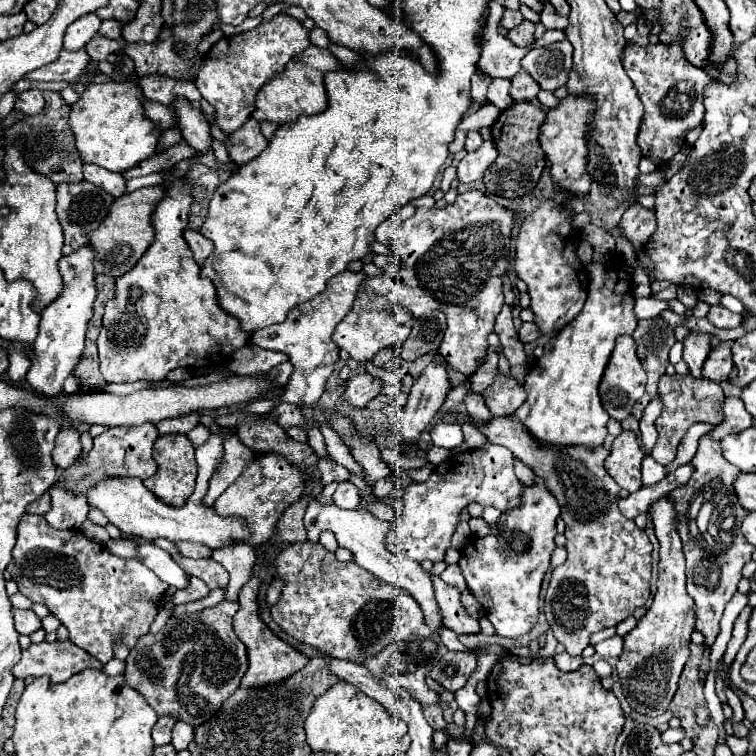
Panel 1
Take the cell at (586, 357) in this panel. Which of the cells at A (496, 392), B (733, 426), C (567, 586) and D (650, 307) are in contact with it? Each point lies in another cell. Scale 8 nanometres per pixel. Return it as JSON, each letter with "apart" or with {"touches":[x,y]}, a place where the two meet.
{"A":{"touches":[523,403]},"B":"apart","C":{"touches":[549,445]},"D":{"touches":[633,310]}}

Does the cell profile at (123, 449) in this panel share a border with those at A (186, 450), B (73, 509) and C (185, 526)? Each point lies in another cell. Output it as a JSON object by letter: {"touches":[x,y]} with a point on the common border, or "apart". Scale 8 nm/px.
{"A":{"touches":[153,459]},"B":{"touches":[69,489]},"C":{"touches":[113,476]}}

